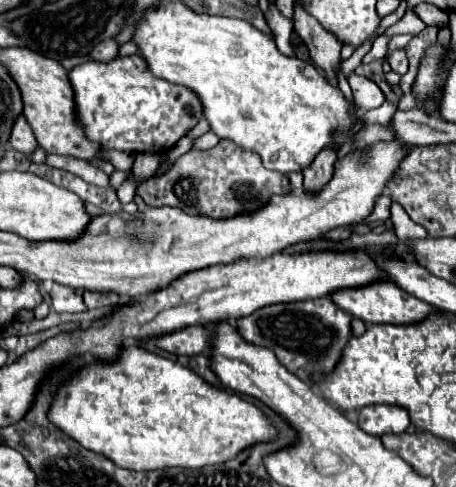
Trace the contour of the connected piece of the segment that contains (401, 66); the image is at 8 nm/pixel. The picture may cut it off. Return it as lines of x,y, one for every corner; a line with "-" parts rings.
394,50
394,52
390,52
386,58
388,58
388,64
392,66
392,70
394,70
396,74
404,76
404,74
408,72
408,58
406,58
404,50

